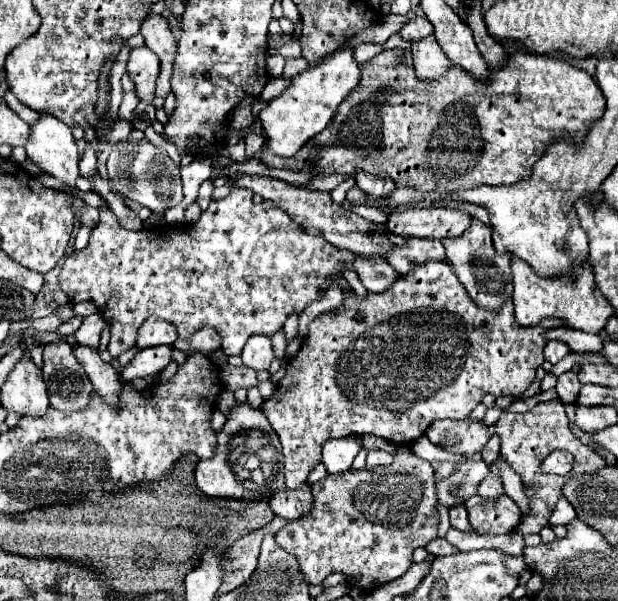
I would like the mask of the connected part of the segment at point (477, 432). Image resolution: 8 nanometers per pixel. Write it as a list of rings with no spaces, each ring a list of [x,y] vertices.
[[[439,420],[429,426],[427,438],[453,454],[475,454],[487,444],[487,426],[473,420]]]

